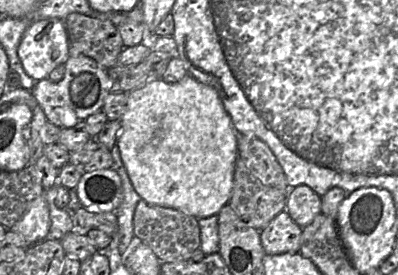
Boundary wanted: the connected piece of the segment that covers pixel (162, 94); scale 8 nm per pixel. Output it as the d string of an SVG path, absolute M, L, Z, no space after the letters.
M189 75L177 83L166 83L162 78L151 81L145 86L128 93L126 110L120 118L120 122L121 131L117 141L120 157L133 188L141 199L153 205L177 210L196 219L207 218L214 215L217 216L220 210L229 203L234 183L235 165L238 157L237 132L214 88L198 82Z

